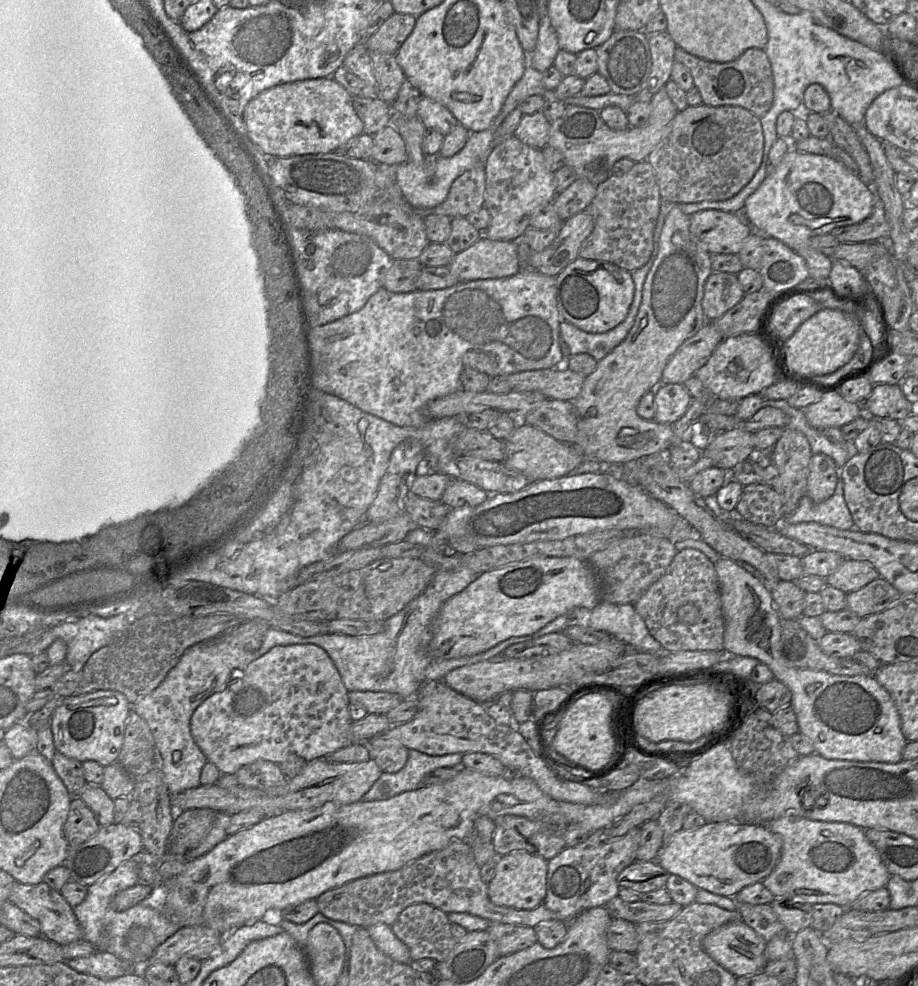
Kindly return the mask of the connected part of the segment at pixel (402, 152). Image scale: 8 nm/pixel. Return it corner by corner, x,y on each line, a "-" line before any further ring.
391,124
375,133
373,141
372,160
376,163
398,165
409,161
405,142

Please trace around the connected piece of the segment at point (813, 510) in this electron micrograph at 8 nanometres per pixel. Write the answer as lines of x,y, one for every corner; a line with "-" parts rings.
842,474
837,480
834,494
829,499
821,503
814,503
806,495
791,514
784,516
783,521
789,524
816,522
840,530
854,529
851,513
844,500

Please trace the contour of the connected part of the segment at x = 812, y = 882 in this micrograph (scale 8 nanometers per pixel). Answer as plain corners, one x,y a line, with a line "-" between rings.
784,815
769,824
771,832
781,836
780,859
763,886
775,898
787,898
801,904
836,904
850,908
861,896
884,888
890,878
875,847
867,840
863,829
848,823
812,821
799,816

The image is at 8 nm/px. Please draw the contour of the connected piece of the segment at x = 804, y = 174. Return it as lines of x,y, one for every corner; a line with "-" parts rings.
791,148
782,158
774,171
766,176
759,187
746,199
743,213
753,231
783,242
807,263
809,276
822,280
815,286
819,290
832,288
828,277
832,268
832,259
818,252
810,245
810,239
830,234
834,229
852,224
858,224
870,216
874,205
874,190
871,185
861,180
859,175
853,174
842,163
831,156
815,155
799,152

